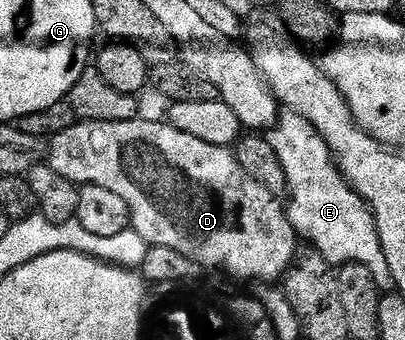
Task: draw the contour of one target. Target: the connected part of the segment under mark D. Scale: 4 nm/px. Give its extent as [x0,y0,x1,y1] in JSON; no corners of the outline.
[47,118,299,286]

